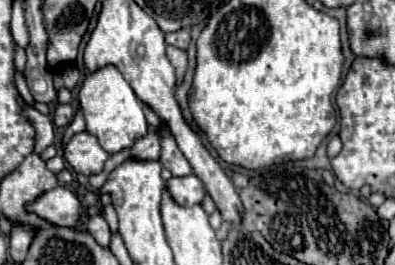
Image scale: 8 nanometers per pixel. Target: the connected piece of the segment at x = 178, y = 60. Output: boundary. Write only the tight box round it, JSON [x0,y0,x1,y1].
[166,45,186,85]

